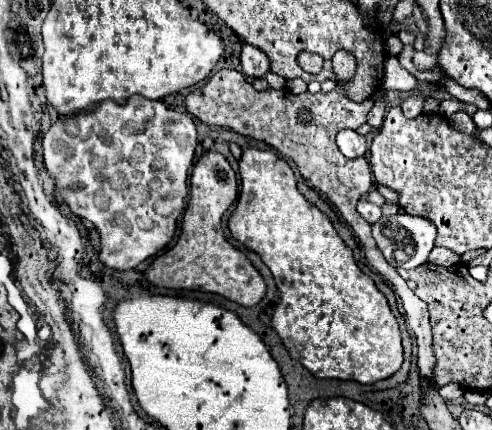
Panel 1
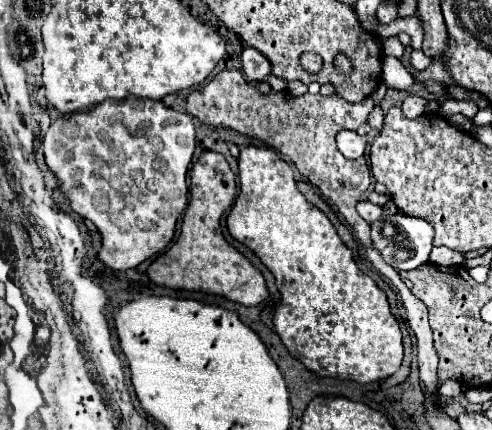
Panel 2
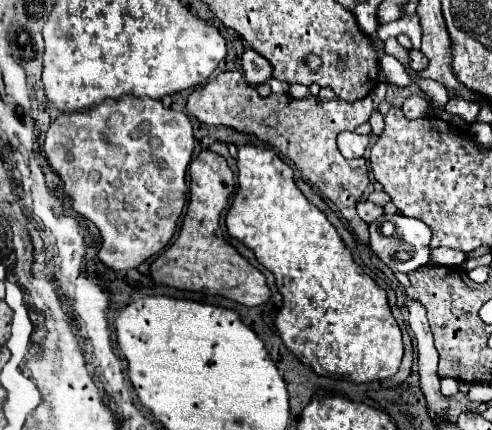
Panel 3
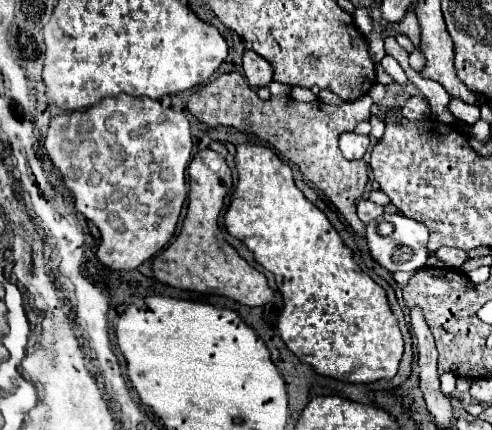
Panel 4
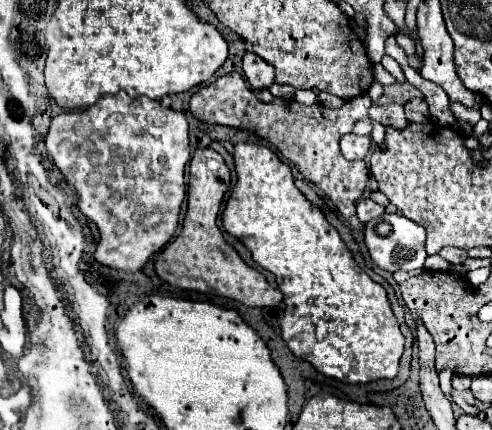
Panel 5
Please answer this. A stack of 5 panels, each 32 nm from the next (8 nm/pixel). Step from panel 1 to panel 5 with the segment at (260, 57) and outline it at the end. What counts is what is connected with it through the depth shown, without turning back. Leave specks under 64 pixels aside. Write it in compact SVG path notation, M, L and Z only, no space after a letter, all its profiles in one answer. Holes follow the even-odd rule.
M246 52L244 56L244 76L254 90L264 90L274 84L274 68L254 52Z

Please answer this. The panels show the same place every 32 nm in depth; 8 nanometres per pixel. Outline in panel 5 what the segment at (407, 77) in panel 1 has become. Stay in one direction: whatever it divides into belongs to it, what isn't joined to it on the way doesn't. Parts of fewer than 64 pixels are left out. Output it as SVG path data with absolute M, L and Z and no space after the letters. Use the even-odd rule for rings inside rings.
M384 56L384 60L380 60L380 64L392 74L392 76L396 76L396 80L398 82L406 82L406 78L404 78L404 72L402 72L402 68L398 66L398 62L394 60L394 58L390 58L390 56Z

